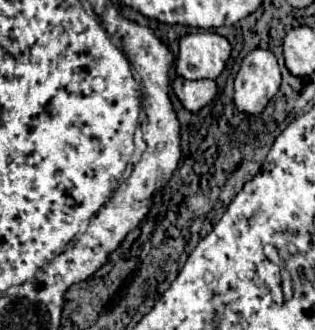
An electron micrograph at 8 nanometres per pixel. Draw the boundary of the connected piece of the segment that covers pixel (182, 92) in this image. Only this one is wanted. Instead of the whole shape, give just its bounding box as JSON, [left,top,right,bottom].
[173,76,217,112]

